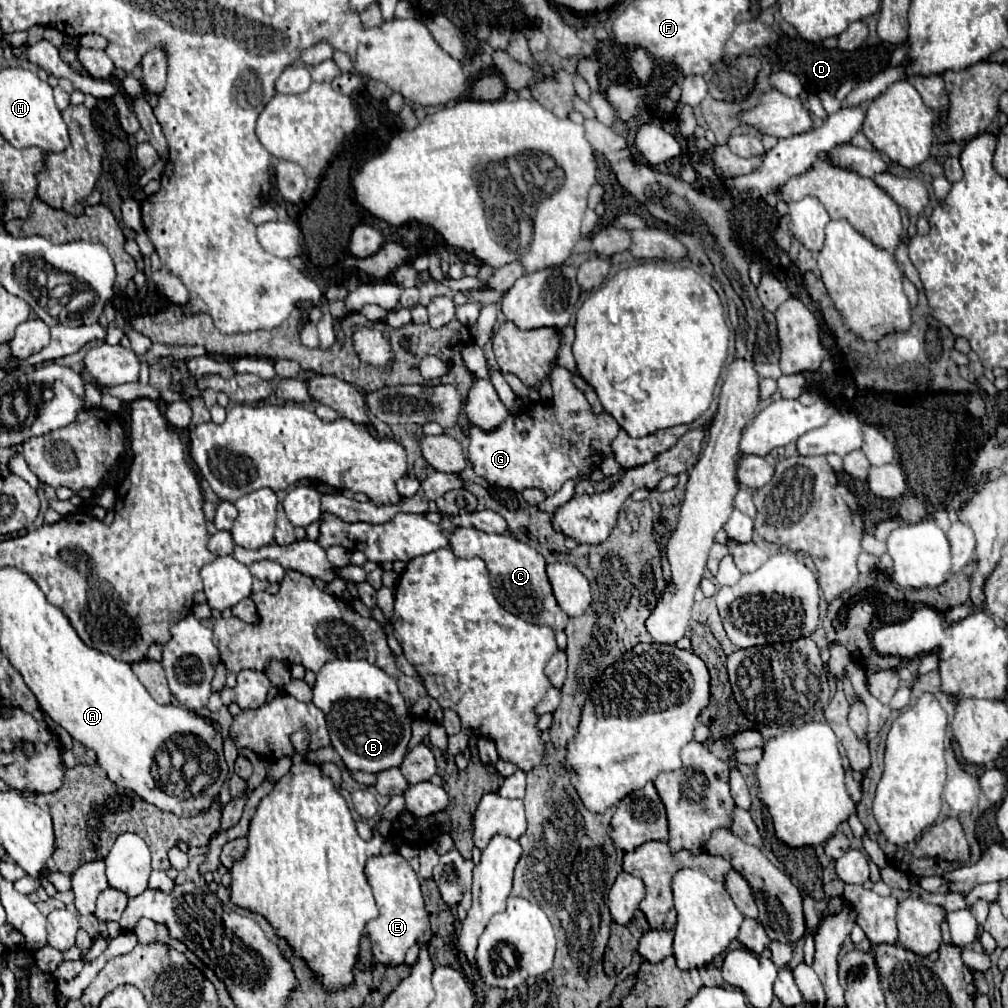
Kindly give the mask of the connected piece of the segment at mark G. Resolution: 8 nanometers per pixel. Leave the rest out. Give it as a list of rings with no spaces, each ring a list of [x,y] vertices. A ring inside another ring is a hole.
[[[554,367],[552,399],[524,405],[518,413],[510,413],[504,423],[492,431],[484,431],[476,425],[470,429],[468,461],[476,475],[488,483],[524,491],[540,489],[548,497],[554,495],[568,479],[588,481],[590,473],[600,467],[604,457],[612,457],[610,443],[618,435],[620,427],[608,413],[594,413],[584,393],[570,381],[570,371]],[[568,421],[568,423],[566,423]]]

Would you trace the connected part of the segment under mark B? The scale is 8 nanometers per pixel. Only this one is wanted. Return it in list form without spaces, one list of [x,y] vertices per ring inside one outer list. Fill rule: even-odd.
[[[366,659],[328,661],[314,683],[314,705],[324,709],[332,747],[350,771],[380,773],[400,767],[412,737],[412,719],[394,677]]]

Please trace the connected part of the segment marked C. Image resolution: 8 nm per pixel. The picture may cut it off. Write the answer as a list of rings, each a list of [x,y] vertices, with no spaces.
[[[458,527],[450,535],[450,547],[456,557],[462,559],[480,557],[486,563],[488,573],[494,581],[494,591],[498,589],[496,599],[508,613],[518,615],[520,619],[534,625],[548,625],[554,631],[562,631],[566,627],[568,615],[556,603],[552,585],[546,575],[546,559],[536,549],[510,535],[484,533],[478,529],[464,529],[464,527]]]

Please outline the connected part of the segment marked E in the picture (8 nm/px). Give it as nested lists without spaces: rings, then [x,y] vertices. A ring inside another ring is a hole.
[[[400,853],[370,857],[364,873],[374,891],[374,899],[380,911],[380,915],[366,925],[366,931],[372,939],[374,961],[382,965],[402,965],[406,951],[416,945],[418,935],[430,931],[418,875],[412,871],[410,863]]]

